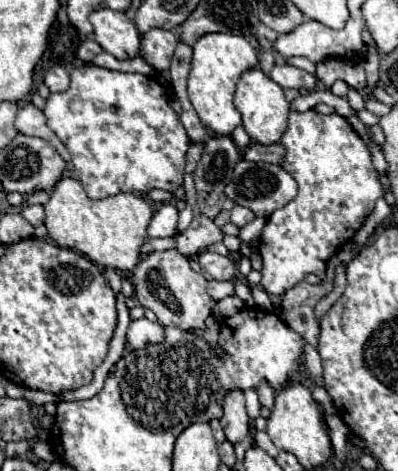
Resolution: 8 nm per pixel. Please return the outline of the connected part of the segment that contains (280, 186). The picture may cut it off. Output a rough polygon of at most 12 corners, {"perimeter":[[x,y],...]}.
{"perimeter":[[242,159],[224,193],[258,217],[298,193],[280,165]]}

